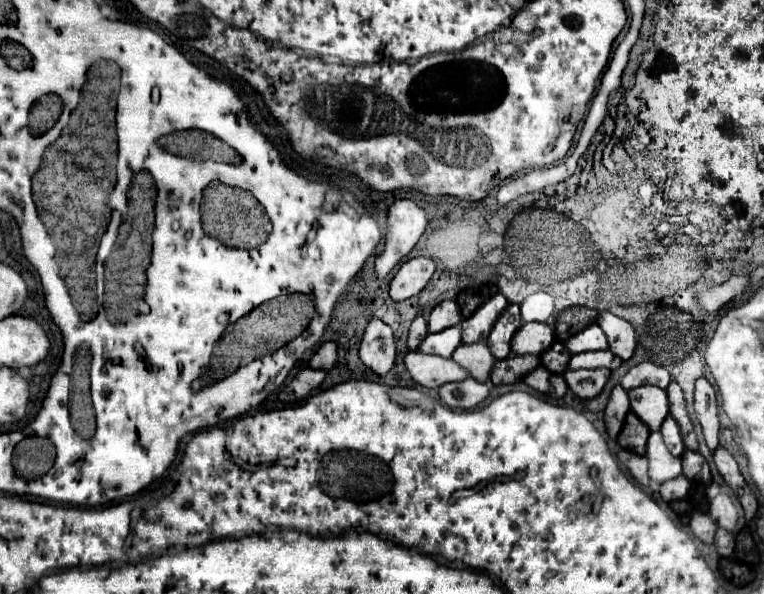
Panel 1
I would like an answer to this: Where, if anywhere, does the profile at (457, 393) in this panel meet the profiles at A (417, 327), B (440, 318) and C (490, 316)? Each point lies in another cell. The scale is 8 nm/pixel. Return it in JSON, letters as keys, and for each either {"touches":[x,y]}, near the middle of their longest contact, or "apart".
{"A":"apart","B":"apart","C":"apart"}

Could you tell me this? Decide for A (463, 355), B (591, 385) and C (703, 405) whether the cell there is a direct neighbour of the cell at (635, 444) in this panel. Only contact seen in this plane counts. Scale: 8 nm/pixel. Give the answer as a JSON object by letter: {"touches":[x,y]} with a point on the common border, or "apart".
{"A":"apart","B":"apart","C":"apart"}

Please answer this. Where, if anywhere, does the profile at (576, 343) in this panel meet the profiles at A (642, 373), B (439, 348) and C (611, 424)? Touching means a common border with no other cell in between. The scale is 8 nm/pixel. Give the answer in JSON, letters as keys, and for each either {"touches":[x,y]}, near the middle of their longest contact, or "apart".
{"A":"apart","B":"apart","C":"apart"}

